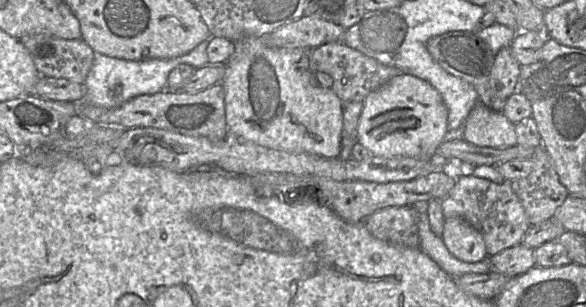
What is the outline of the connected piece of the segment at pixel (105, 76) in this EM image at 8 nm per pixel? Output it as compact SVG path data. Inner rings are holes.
M212 35L187 54L171 59L129 61L95 52L92 68L84 83L86 94L83 101L97 107L111 109L139 95L151 95L164 91L167 89L170 72L178 65L189 64L199 69L208 64L207 46L211 37Z

